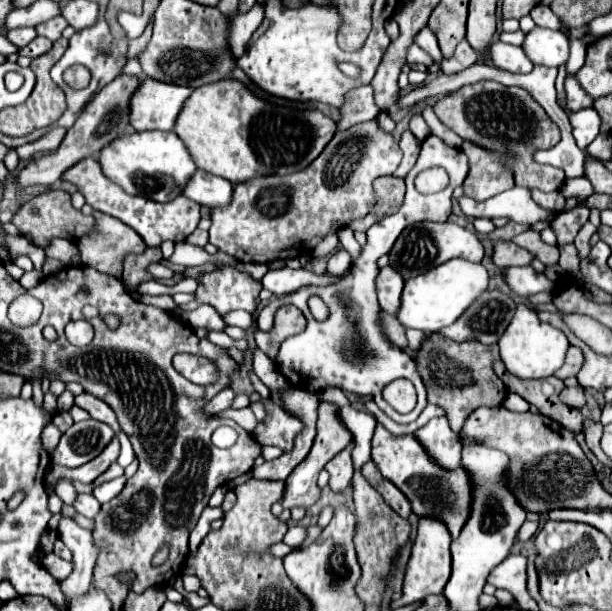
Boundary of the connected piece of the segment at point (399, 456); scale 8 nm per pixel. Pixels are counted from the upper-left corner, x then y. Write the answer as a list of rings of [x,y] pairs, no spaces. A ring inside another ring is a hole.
[[[376,425],[372,437],[372,461],[378,465],[380,473],[408,497],[412,511],[418,517],[440,519],[448,527],[452,539],[460,535],[472,511],[472,475],[468,475],[468,471],[462,465],[458,465],[456,469],[444,469],[428,455],[428,451],[414,435],[394,437],[382,425]],[[434,495],[436,495],[436,509],[434,509]]]

